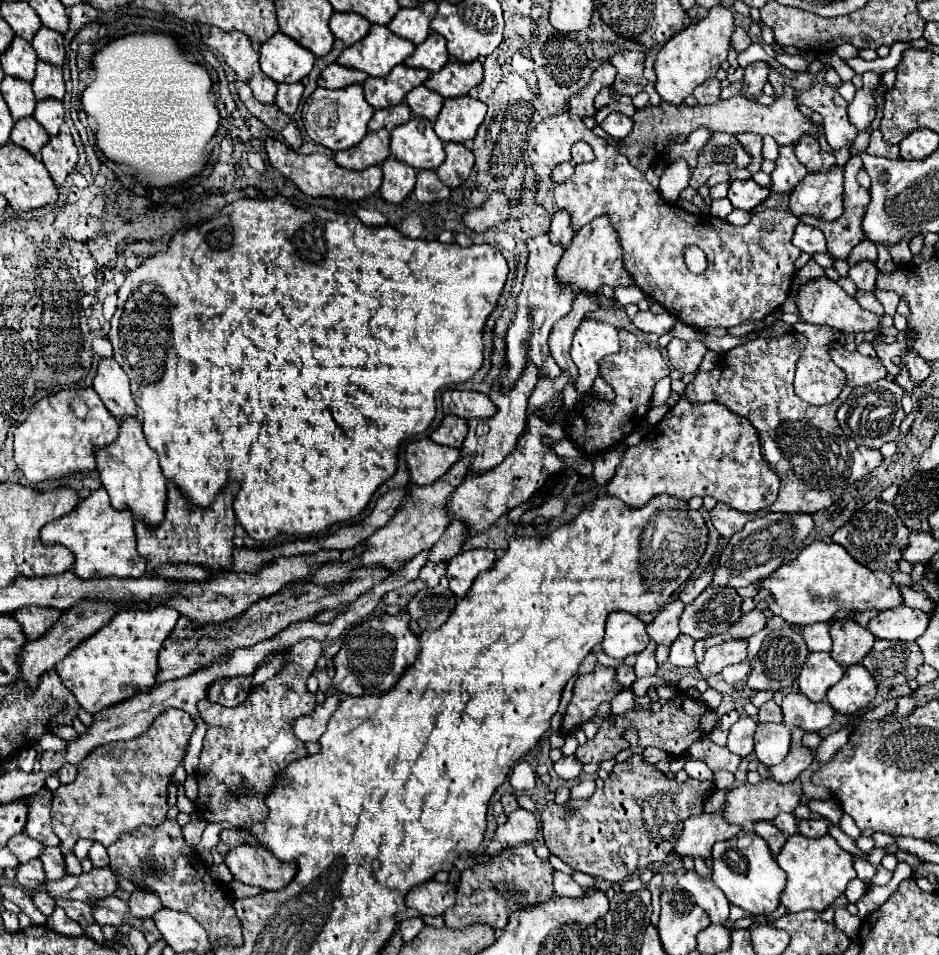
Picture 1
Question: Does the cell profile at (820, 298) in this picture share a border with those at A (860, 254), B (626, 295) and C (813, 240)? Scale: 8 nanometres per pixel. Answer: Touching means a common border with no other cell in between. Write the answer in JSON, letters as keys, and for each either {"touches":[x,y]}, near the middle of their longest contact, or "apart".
{"A":"apart","B":"apart","C":"apart"}

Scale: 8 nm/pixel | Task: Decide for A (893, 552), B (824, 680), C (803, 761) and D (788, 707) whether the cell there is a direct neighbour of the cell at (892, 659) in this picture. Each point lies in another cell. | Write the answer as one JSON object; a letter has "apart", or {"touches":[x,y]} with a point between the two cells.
{"A":"apart","B":"apart","C":"apart","D":"apart"}

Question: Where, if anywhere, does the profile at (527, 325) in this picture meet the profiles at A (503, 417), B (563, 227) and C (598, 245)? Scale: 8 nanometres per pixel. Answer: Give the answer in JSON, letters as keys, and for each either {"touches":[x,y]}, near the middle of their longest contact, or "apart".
{"A":{"touches":[520,374]},"B":{"touches":[554,242]},"C":{"touches":[556,274]}}

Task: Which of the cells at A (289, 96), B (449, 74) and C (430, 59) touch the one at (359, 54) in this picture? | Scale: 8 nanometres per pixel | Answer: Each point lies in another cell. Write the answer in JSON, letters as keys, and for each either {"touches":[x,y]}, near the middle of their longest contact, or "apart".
{"A":"apart","B":"apart","C":{"touches":[410,54]}}

